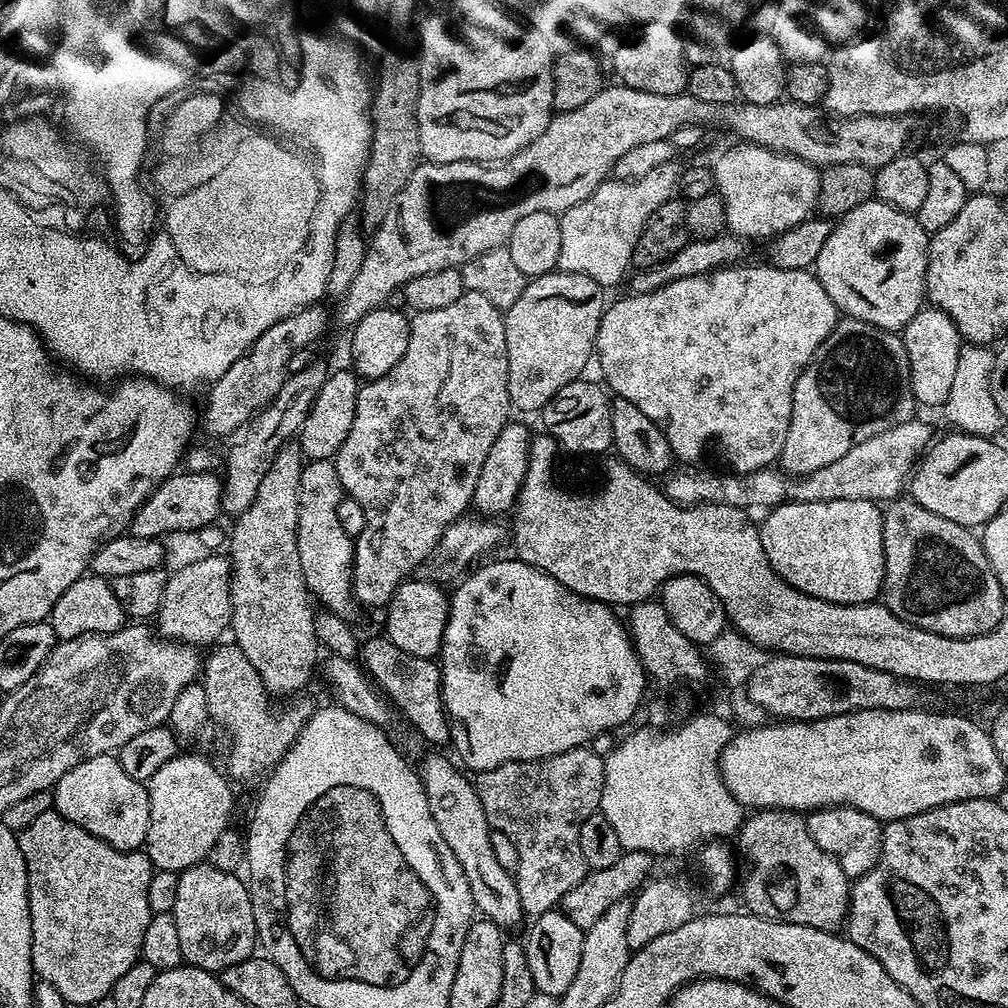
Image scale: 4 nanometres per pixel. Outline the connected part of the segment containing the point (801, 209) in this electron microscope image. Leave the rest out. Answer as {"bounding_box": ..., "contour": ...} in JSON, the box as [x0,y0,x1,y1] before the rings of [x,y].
{"bounding_box":[714,142,820,241],"contour":[[[743,142],[728,148],[714,164],[716,177],[715,191],[720,193],[726,210],[727,231],[745,241],[764,240],[781,236],[786,230],[798,226],[803,220],[809,219],[816,208],[816,199],[820,197],[820,172],[815,164],[808,164],[793,156],[783,156],[780,152],[771,152],[757,144]]]}

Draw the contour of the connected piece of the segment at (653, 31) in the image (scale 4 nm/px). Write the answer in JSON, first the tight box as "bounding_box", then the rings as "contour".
{"bounding_box":[614,22,690,94],"contour":[[[650,22],[643,25],[639,29],[640,32],[633,40],[625,39],[618,50],[615,57],[615,71],[614,76],[620,80],[619,83],[625,88],[633,88],[634,90],[646,90],[646,94],[678,94],[685,91],[688,86],[688,73],[690,65],[684,59],[684,42],[685,37],[679,36],[676,33],[677,29],[670,24],[663,24],[662,22]]]}

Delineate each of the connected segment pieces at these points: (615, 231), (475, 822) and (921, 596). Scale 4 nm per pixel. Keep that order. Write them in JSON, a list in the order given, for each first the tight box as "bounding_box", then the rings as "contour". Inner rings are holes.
[{"bounding_box":[558,162,682,286],"contour":[[[673,162],[650,170],[641,180],[617,180],[609,178],[578,206],[559,213],[562,226],[562,254],[558,254],[558,268],[561,272],[586,274],[601,286],[616,284],[630,272],[634,246],[644,229],[646,218],[662,202],[673,199],[677,191],[682,168]]]},{"bounding_box":[418,754,524,930],"contour":[[[430,754],[418,764],[420,780],[426,790],[435,822],[438,823],[439,833],[445,838],[447,846],[453,851],[466,874],[477,911],[485,919],[494,921],[501,929],[509,930],[508,928],[524,918],[516,879],[494,857],[494,848],[490,843],[491,828],[482,809],[481,799],[478,798],[473,781],[460,774],[461,769],[458,766],[457,768],[442,754]]]},{"bounding_box":[882,498,1006,638],"contour":[[[897,498],[883,509],[882,515],[882,542],[884,543],[884,586],[882,589],[882,602],[898,618],[918,626],[922,630],[930,630],[934,634],[942,634],[950,638],[966,638],[967,636],[977,636],[986,634],[998,626],[998,622],[1006,615],[1006,598],[1002,594],[1002,586],[990,566],[990,562],[984,553],[984,546],[981,537],[971,528],[964,528],[958,522],[950,522],[950,518],[942,518],[938,514],[930,514],[922,506],[918,506],[911,498]]]}]

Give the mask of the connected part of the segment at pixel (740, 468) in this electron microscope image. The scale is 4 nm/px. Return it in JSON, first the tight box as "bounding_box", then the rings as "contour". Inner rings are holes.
{"bounding_box":[595,266,838,474],"contour":[[[725,266],[709,272],[706,276],[691,276],[670,282],[653,292],[627,294],[621,300],[607,305],[604,316],[598,326],[595,359],[600,360],[600,372],[604,375],[603,383],[621,400],[634,402],[662,434],[666,434],[666,442],[670,442],[673,457],[680,460],[696,460],[708,448],[713,440],[720,444],[720,452],[732,463],[731,471],[736,474],[762,470],[775,465],[782,454],[782,446],[786,442],[786,430],[790,430],[790,414],[792,413],[792,395],[794,386],[802,374],[802,370],[814,358],[814,354],[826,342],[838,323],[838,313],[830,294],[822,286],[822,282],[808,270],[782,270],[771,266],[764,268],[740,268],[744,266]]]}

